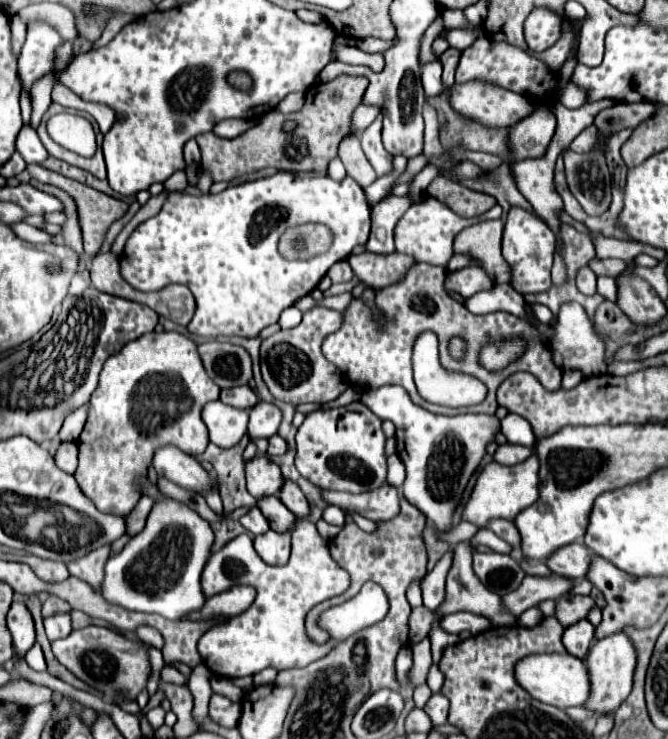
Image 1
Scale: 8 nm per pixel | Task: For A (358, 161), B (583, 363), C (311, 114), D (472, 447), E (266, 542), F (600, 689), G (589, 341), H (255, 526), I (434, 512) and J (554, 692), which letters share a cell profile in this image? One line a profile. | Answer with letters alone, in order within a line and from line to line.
A
B G
C
D I
E
F
H
J

